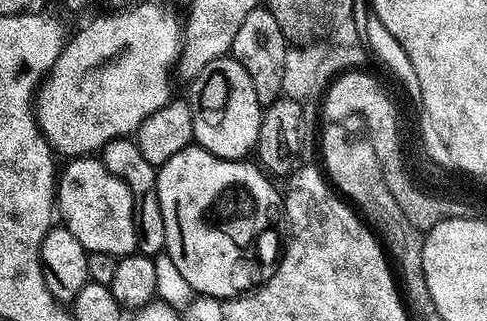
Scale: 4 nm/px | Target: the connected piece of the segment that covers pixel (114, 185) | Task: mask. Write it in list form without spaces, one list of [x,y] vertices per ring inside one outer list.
[[[92,156],[72,158],[58,176],[58,216],[82,242],[84,251],[101,252],[117,258],[136,252],[134,210],[130,190],[106,170],[103,159]]]

